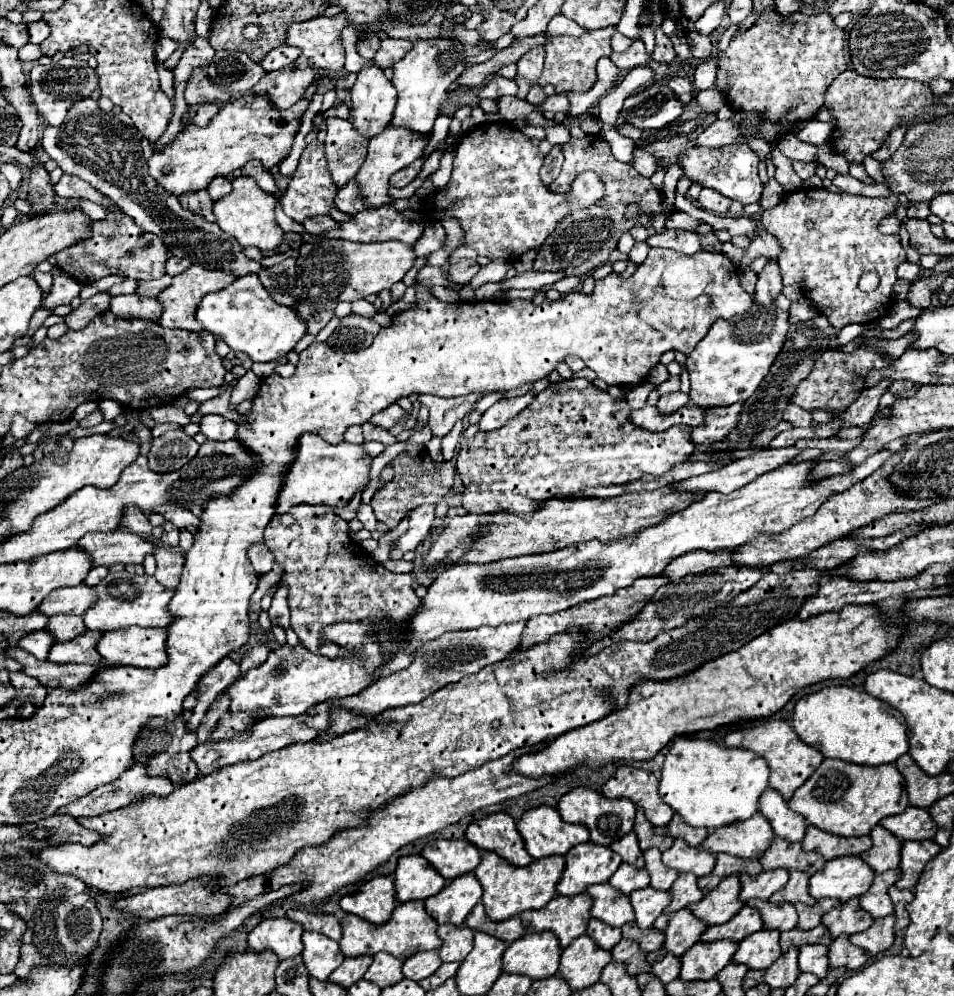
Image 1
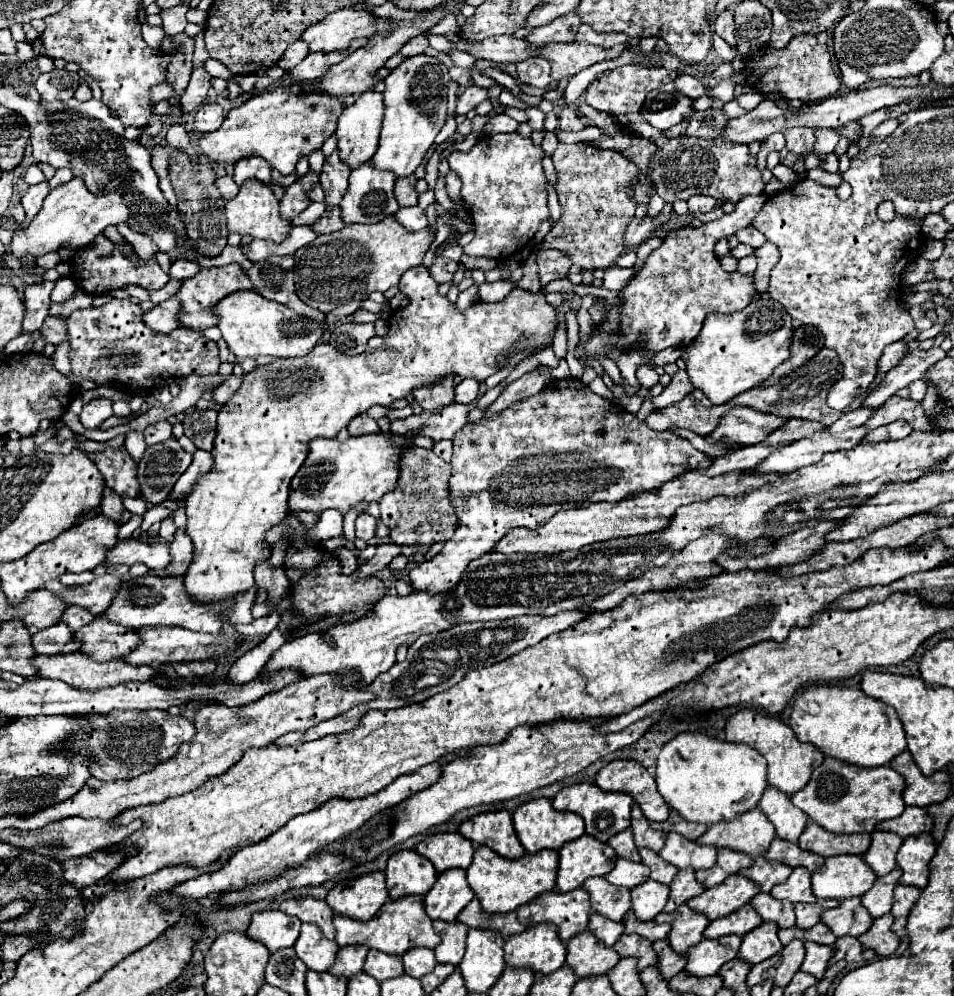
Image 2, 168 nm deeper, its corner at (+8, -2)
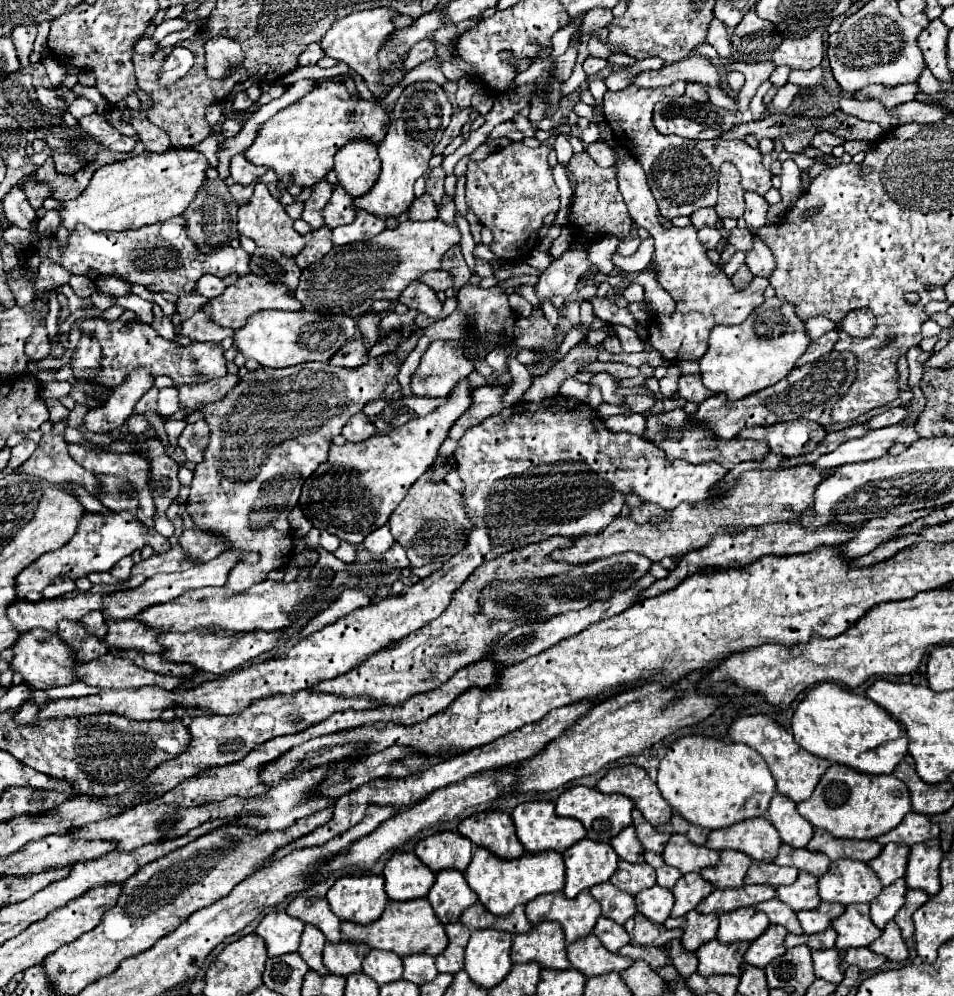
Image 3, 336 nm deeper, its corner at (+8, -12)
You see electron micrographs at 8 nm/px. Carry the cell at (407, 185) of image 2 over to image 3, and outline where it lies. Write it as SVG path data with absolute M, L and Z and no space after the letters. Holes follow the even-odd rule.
M422 194L412 202L406 214L410 220L434 220L438 216L438 208L428 194Z

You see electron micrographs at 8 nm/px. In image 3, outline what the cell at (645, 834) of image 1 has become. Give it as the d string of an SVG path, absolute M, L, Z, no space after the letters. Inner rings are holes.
M636 808L632 810L632 824L634 824L634 828L636 828L638 840L642 842L642 848L644 848L644 850L656 850L656 852L660 852L658 840L662 840L664 836L668 838L668 834L656 832L656 828L650 826L650 824L644 820L644 816L640 814L640 810L636 810ZM654 842L656 842L656 844L654 844Z

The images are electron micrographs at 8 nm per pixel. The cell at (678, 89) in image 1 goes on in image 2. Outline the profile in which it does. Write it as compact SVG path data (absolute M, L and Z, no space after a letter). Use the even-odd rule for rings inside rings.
M680 74L680 78L676 78L674 84L676 84L676 88L678 88L682 94L686 94L686 96L692 98L692 100L696 100L696 98L700 98L702 94L708 92L708 88L706 88L698 78L688 76L688 74Z

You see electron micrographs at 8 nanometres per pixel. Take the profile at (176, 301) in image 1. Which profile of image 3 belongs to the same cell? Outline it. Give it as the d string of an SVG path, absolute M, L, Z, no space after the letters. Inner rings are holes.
M246 274L246 276L240 276L236 280L236 284L228 286L220 296L216 298L210 298L204 306L202 306L202 312L212 320L216 322L218 326L226 326L226 328L242 328L246 318L258 310L302 310L302 304L294 298L294 296L288 296L286 294L286 288L284 286L274 286L270 282L266 282L264 278L258 278L256 274Z

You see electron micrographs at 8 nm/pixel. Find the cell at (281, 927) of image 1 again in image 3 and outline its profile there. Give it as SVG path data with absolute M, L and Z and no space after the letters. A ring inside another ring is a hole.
M270 912L258 924L256 936L266 942L268 956L280 956L298 950L302 930L304 922L298 922L298 918L292 918L286 912Z

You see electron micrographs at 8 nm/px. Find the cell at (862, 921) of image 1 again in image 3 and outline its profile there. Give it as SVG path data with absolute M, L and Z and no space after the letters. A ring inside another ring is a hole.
M846 906L846 912L832 922L832 928L838 934L836 948L840 950L870 946L880 936L868 916L868 906Z

